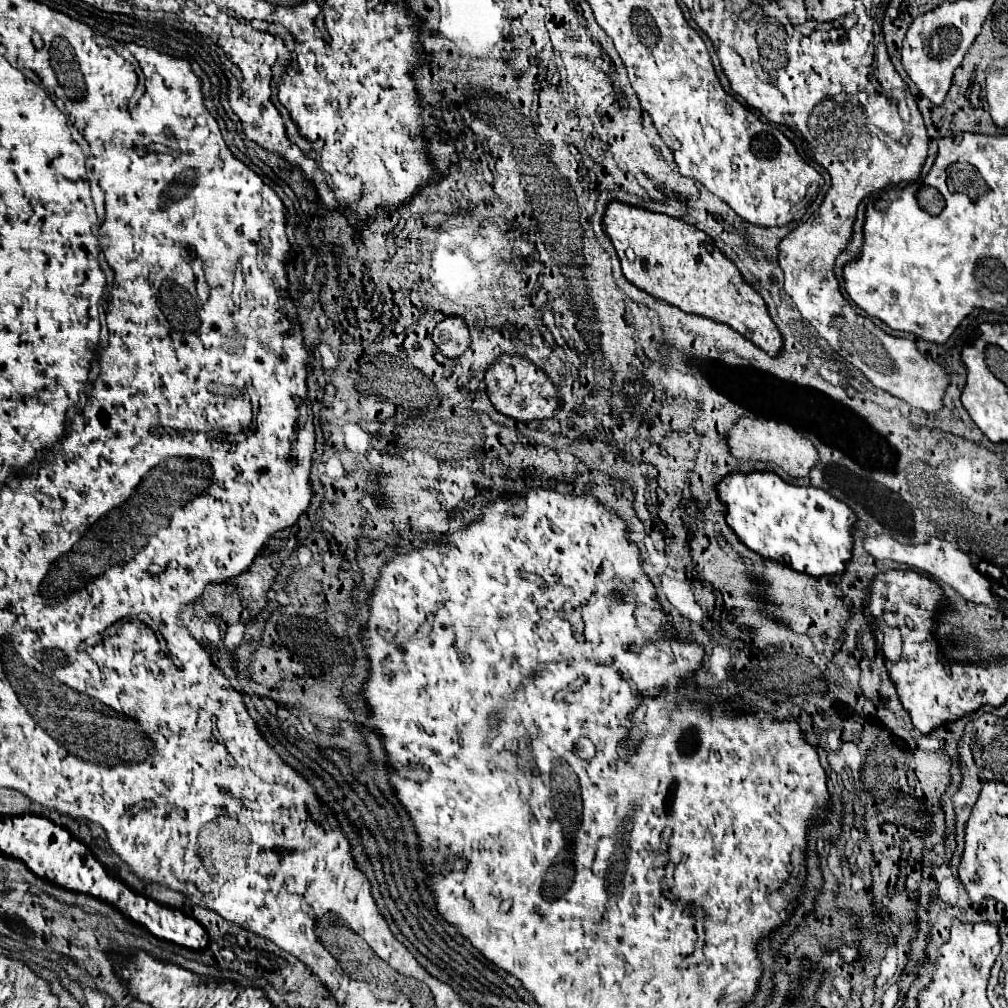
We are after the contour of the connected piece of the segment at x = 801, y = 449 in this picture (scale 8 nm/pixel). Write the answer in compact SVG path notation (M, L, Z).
M740 417L730 431L726 433L726 445L732 457L744 461L770 461L782 467L792 477L806 477L810 467L818 461L818 453L810 439L800 435L792 425L776 419L762 419L762 417Z

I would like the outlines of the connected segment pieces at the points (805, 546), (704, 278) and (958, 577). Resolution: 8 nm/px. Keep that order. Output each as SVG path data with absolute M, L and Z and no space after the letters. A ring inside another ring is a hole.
M732 471L718 481L716 495L726 507L728 527L758 555L814 577L844 571L844 563L852 555L850 529L856 517L846 503L830 493L786 483L772 471Z
M610 201L606 205L602 229L616 249L624 277L632 285L656 299L680 307L686 313L726 323L766 353L778 355L782 337L768 315L766 303L742 279L734 263L712 245L704 231L670 215L654 213L620 201ZM704 243L710 247L706 249Z
M874 535L874 537L864 537L864 549L876 557L876 559L892 559L892 561L898 561L898 563L904 563L904 565L910 565L910 567L918 567L918 569L924 569L928 575L936 577L938 581L950 585L956 593L960 593L964 599L972 601L972 603L984 603L988 607L998 607L998 597L992 593L990 589L990 583L986 577L982 577L976 569L976 565L970 561L970 557L966 553L960 551L960 547L948 543L946 539L938 539L938 537L932 537L928 539L926 543L918 543L918 545L902 545L898 543L896 539L892 537L880 537L880 535Z

